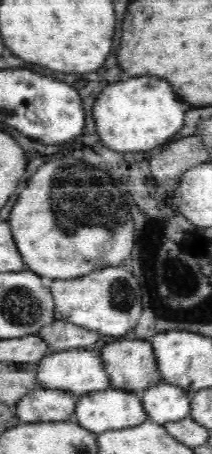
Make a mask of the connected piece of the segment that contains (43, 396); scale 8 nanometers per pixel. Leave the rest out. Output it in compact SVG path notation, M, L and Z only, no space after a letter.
M33 389L23 400L17 402L17 416L23 422L73 422L74 406L78 396L57 389Z

